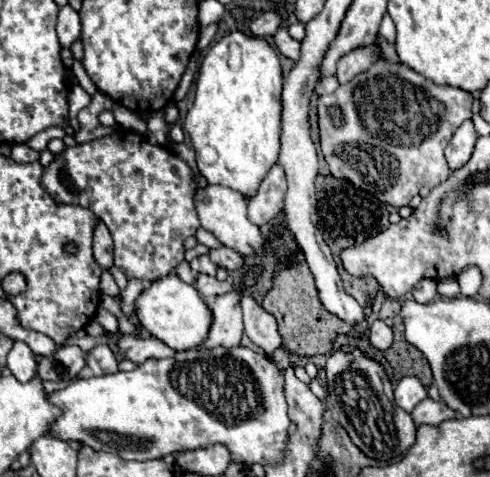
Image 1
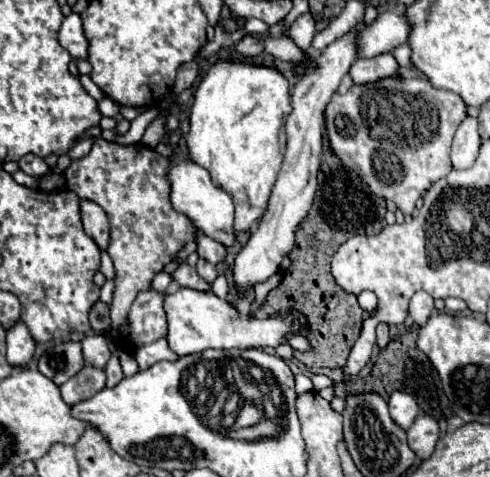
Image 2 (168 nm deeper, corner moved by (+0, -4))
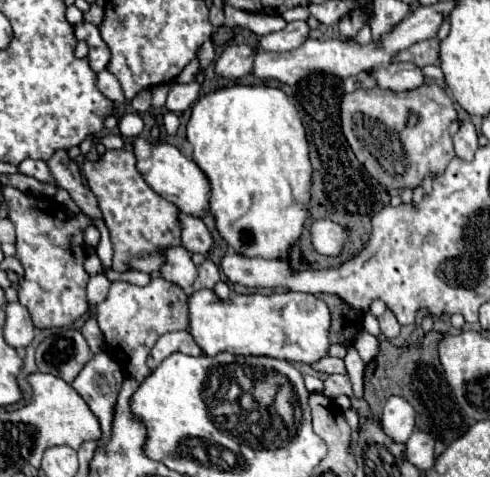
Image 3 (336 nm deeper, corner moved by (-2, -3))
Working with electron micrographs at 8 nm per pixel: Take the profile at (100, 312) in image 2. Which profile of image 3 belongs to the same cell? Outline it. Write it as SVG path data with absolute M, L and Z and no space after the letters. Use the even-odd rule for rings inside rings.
M96 274L90 278L90 282L88 282L88 304L90 304L90 308L94 308L98 302L106 300L108 288L110 288L110 280L104 274Z

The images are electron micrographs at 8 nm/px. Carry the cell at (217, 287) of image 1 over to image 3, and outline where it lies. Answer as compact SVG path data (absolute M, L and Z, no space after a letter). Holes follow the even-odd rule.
M174 246L174 248L162 248L160 254L166 258L160 274L162 278L176 282L178 286L182 286L184 290L192 290L192 282L196 280L196 266L190 260L190 254L182 248L182 246Z

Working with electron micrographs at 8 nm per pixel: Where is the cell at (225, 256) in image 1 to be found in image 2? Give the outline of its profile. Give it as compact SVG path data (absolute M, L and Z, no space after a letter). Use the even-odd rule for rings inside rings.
M200 231L196 233L196 241L198 241L196 253L198 253L202 259L210 261L212 265L218 265L218 263L222 263L222 261L226 259L226 247L224 247L224 245L216 243L214 239L206 237L206 235L200 233Z

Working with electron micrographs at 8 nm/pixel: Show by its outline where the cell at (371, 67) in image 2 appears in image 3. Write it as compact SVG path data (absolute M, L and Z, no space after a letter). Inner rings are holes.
M398 62L398 64L388 64L382 68L372 70L372 76L376 78L380 88L388 90L414 90L426 82L426 76L422 70L412 64L412 62Z

